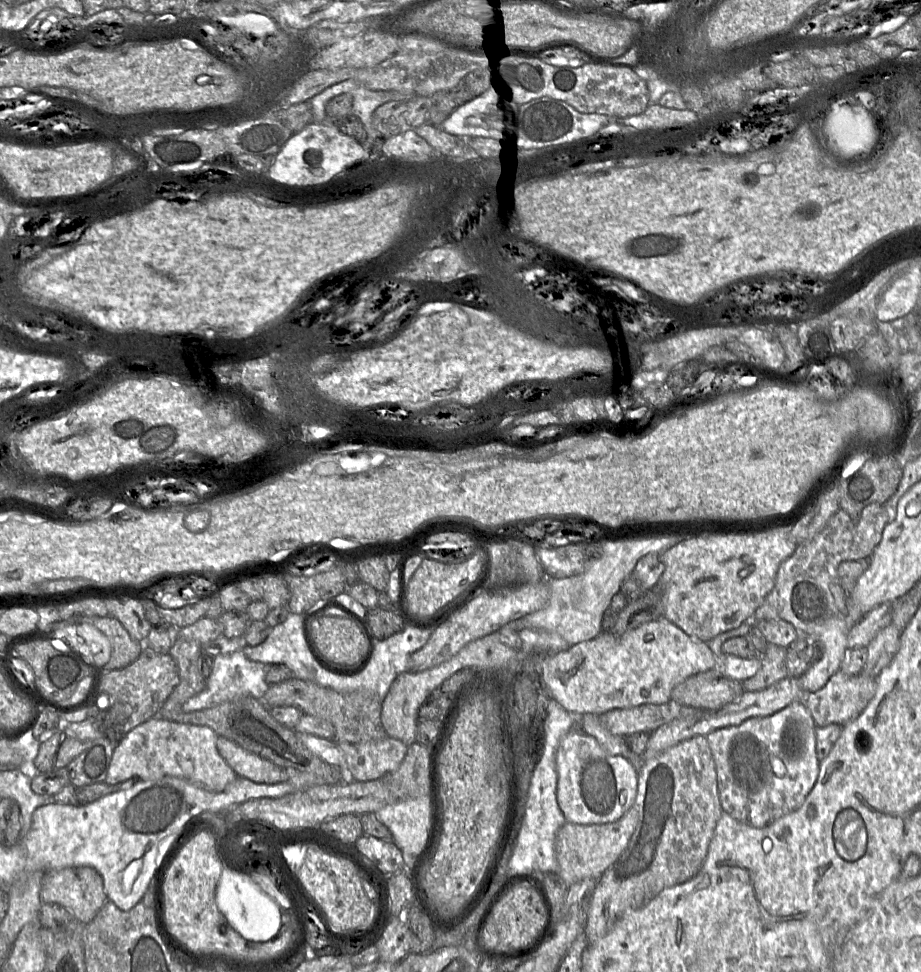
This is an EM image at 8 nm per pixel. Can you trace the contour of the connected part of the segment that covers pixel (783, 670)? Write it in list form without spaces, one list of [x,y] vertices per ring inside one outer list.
[[[768,645],[766,651],[759,655],[761,659],[760,669],[753,677],[742,682],[744,692],[761,691],[783,678],[789,677],[786,653],[786,648]]]

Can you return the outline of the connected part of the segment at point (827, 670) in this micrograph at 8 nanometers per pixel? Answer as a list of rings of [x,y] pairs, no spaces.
[[[834,616],[814,629],[809,639],[822,645],[823,655],[799,677],[800,687],[805,694],[824,687],[831,676],[840,670],[845,651],[848,649],[848,633],[857,622],[850,625],[843,617]]]

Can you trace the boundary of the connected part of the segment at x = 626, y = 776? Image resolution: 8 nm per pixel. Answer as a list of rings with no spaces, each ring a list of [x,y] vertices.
[[[579,727],[561,740],[556,754],[557,802],[567,822],[591,825],[612,823],[634,805],[638,774],[620,755],[607,752],[598,741]]]

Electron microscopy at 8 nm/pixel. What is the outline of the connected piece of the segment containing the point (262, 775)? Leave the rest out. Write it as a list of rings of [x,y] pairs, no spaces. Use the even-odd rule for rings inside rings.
[[[218,736],[216,746],[219,754],[238,777],[264,784],[288,780],[286,768],[245,750],[225,737]]]

